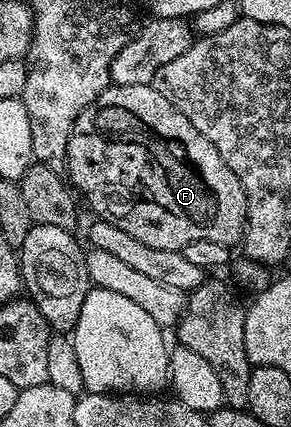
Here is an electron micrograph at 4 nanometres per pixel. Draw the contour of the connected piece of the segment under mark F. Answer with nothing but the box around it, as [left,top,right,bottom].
[65,84,247,250]

